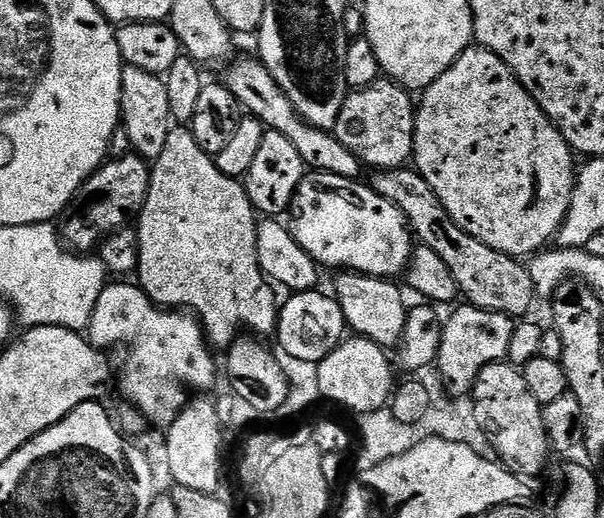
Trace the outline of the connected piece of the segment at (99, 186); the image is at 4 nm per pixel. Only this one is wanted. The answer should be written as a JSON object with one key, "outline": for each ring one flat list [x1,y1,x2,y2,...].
{"outline":[[138,155,106,160,100,169,95,170,85,180,79,196,60,218,59,232,62,242,70,250,85,255,96,250,110,233,126,228,145,205,150,172,150,162]]}

